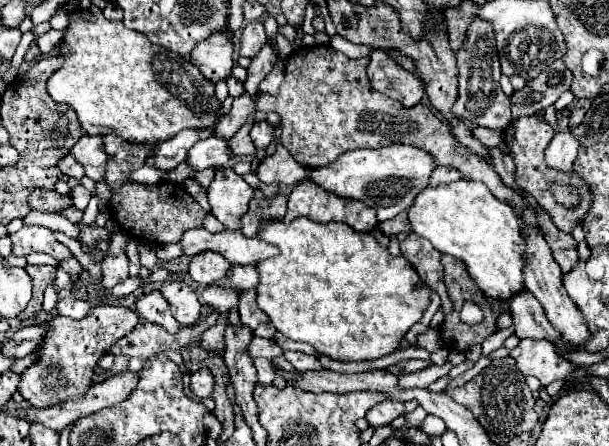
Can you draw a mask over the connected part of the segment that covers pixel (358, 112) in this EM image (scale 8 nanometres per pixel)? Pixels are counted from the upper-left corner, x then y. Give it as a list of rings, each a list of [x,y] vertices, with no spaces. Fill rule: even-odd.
[[[328,45],[298,47],[284,61],[284,83],[280,85],[278,97],[260,93],[256,111],[280,113],[284,127],[282,145],[304,167],[314,169],[318,165],[332,165],[342,153],[362,147],[378,149],[390,143],[422,147],[432,153],[440,165],[458,169],[464,179],[482,181],[496,199],[520,209],[524,221],[538,227],[538,217],[534,217],[534,207],[528,205],[526,197],[516,189],[506,187],[484,157],[474,157],[470,149],[462,149],[462,145],[454,141],[448,123],[438,119],[422,103],[404,109],[398,101],[390,101],[390,97],[372,91],[366,77],[366,65],[366,57],[354,61]]]

